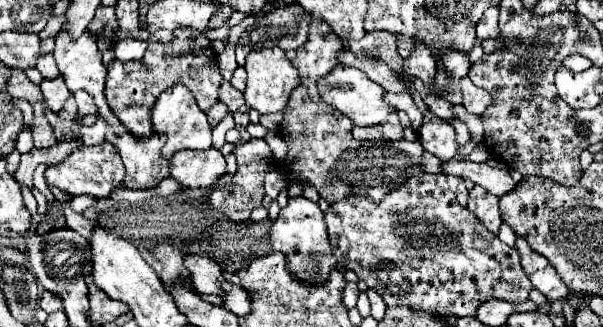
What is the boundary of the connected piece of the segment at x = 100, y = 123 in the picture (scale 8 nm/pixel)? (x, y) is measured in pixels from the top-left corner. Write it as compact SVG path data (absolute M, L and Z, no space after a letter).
M99 117L96 126L92 128L82 128L80 132L80 138L86 146L93 146L102 144L105 142L105 131L106 131L106 122L102 117Z

